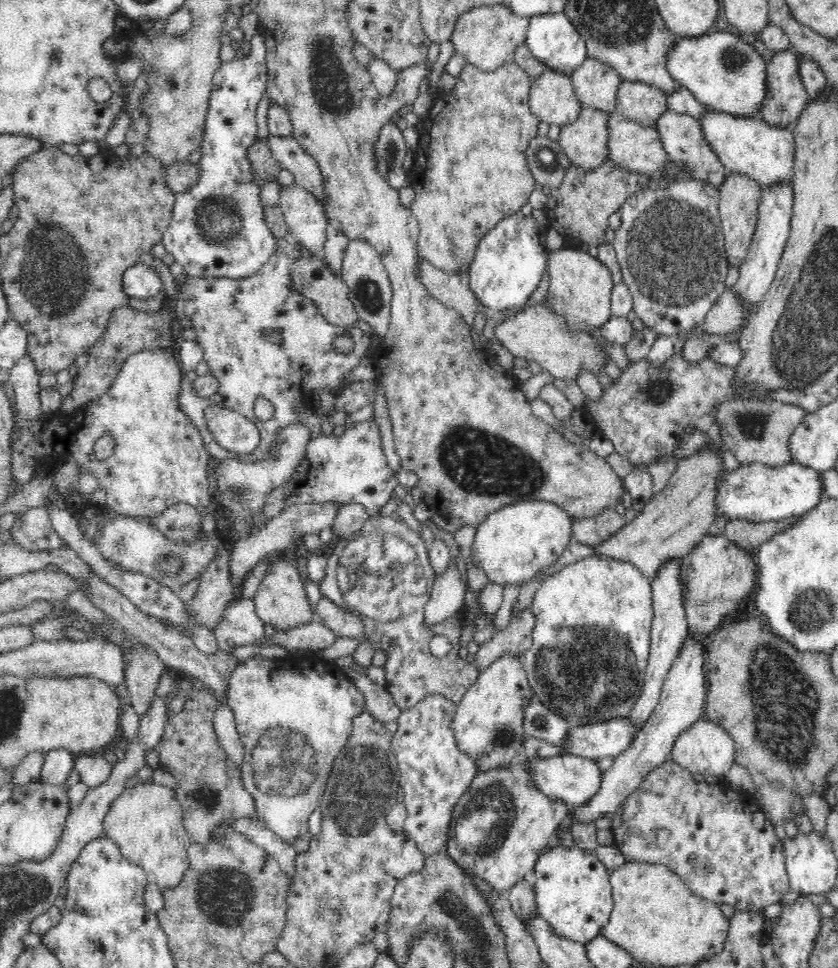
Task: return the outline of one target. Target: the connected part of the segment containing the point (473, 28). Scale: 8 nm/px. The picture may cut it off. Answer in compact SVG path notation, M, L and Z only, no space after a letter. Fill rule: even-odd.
M506 3L476 7L462 14L456 22L456 28L451 37L454 52L460 53L468 63L482 71L497 70L506 61L512 60L516 49L526 42L529 24L530 19L514 15Z

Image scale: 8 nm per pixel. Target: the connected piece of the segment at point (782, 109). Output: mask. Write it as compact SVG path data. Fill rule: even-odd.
M793 49L774 54L766 65L766 79L768 95L764 97L758 117L775 127L791 127L809 101L802 77L800 77L799 54Z

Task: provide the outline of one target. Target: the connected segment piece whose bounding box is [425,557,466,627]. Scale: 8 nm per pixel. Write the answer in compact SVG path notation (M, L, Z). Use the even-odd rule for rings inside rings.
M453 557L446 572L435 576L431 589L432 592L425 606L428 627L455 616L458 610L464 606L466 585L462 581Z

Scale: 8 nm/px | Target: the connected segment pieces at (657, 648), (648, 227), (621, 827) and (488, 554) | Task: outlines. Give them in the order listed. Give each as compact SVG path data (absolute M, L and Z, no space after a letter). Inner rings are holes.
M670 559L668 563L662 563L661 570L656 571L650 580L652 587L652 610L654 610L652 627L651 627L651 645L649 650L649 659L645 670L646 676L643 682L643 691L640 693L639 699L636 700L628 717L633 722L639 723L641 729L645 724L652 710L658 704L664 678L668 674L668 670L672 668L672 662L676 660L676 656L680 654L682 642L687 638L687 615L683 609L683 579L681 578L682 559Z
M686 176L680 180L671 180L668 184L649 186L646 189L638 190L637 193L631 194L624 201L624 204L621 206L621 212L621 225L615 230L612 245L621 268L622 283L626 284L626 287L633 296L633 310L636 316L651 329L655 329L659 334L669 337L674 337L677 334L686 334L692 328L702 325L704 319L707 317L707 312L726 290L725 280L729 269L726 251L724 250L724 235L719 216L719 199L717 197L716 187Z
M668 760L660 764L658 768L648 773L638 788L628 795L628 798L611 814L611 832L613 833L614 846L622 852L625 862L647 862L648 864L658 864L667 866L677 875L684 879L684 882L690 887L690 890L697 896L714 901L719 904L730 904L735 909L743 911L760 911L770 904L778 904L782 896L789 892L788 875L784 862L784 851L780 849L780 839L774 833L774 827L766 818L757 803L757 799L750 793L732 790L732 786L724 781L710 782L709 779L704 782L698 782L694 775L686 768Z
M523 501L503 506L478 526L469 560L482 568L490 583L520 586L561 559L572 535L572 516L546 501Z

